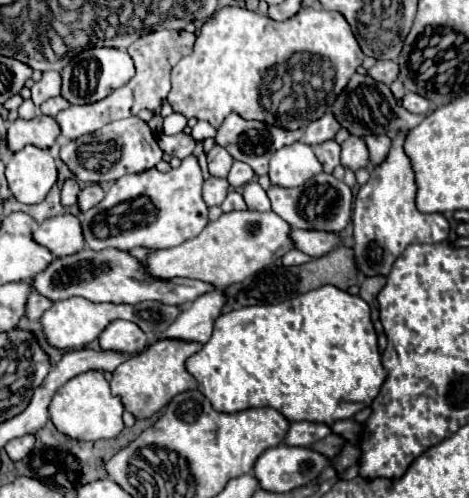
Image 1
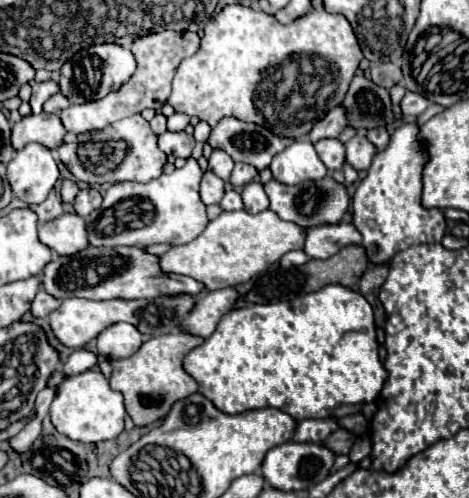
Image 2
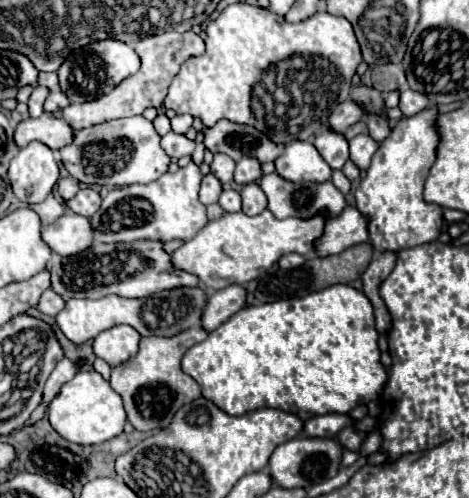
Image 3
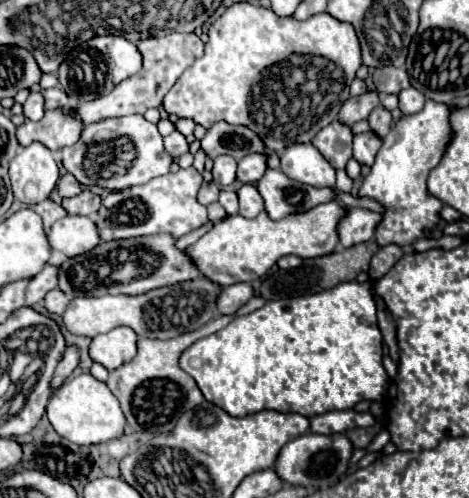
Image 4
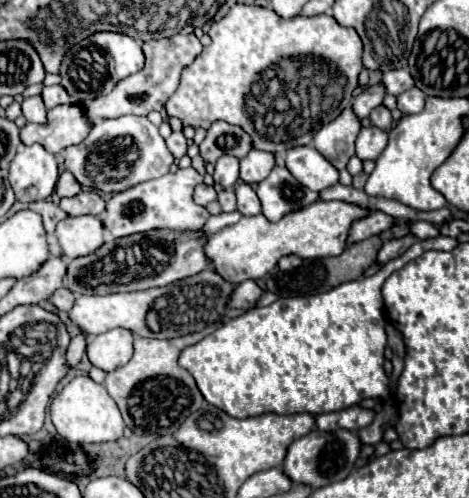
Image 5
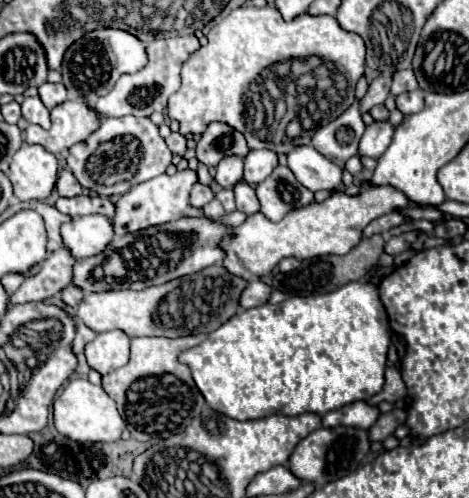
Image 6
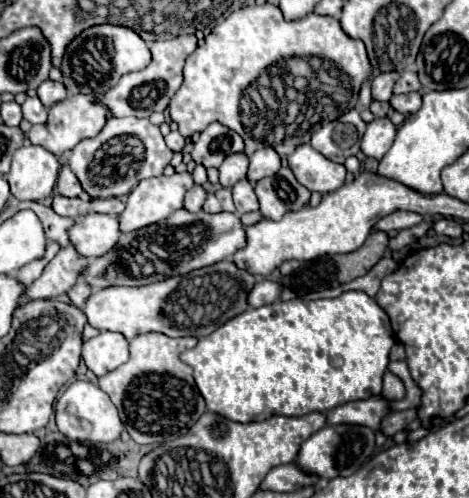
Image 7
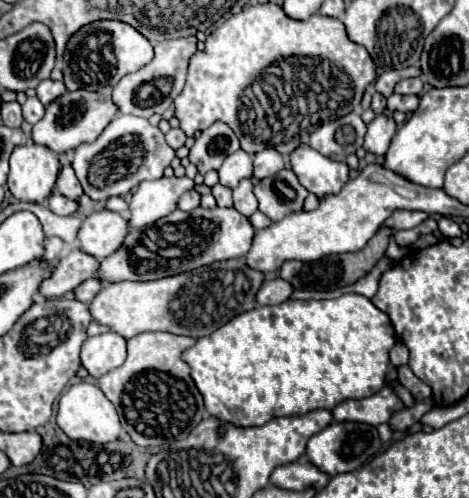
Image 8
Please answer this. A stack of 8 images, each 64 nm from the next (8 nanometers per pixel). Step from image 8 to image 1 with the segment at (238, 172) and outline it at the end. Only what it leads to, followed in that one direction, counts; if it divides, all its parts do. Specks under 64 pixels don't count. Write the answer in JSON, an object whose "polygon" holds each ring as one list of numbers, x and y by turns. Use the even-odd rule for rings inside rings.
{"polygon":[[214,144,214,148,206,156,208,156,208,170,210,170,210,174,226,178,230,168,232,168,234,158,222,146,218,146,218,144]]}

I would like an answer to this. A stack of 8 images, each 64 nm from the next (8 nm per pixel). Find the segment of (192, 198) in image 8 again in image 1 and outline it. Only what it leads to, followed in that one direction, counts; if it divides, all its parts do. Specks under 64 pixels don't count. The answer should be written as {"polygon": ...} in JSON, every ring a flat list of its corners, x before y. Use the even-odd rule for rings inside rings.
{"polygon":[[210,176,204,182,204,202,208,206,220,206,224,202,224,196,228,194,228,190,230,190,230,184,226,178]]}

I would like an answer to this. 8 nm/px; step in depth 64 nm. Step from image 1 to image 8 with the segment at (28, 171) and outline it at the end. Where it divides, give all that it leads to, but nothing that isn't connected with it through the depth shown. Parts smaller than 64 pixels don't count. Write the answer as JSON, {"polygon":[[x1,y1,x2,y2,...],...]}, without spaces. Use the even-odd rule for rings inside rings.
{"polygon":[[38,144,18,146,10,156,8,190,16,200,44,204,52,194,60,170,58,156]]}

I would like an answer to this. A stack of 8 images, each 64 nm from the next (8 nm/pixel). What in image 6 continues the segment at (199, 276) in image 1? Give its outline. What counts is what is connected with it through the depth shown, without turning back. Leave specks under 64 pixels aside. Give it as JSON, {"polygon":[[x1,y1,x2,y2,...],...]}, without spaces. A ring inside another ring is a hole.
{"polygon":[[368,184,360,186,358,196,346,196,342,192,332,194,324,202,312,202,300,210,288,212,280,222,270,222,264,214,248,216,240,226,232,228,232,236,224,236,220,240,220,248,224,248,222,266,240,276,250,280,252,276,266,276,274,270,274,266,286,258,294,256,298,260,316,258,316,256,330,256,330,254,348,254,362,238,362,230,378,216,394,212,396,208,412,206,402,192,390,186,370,188]]}

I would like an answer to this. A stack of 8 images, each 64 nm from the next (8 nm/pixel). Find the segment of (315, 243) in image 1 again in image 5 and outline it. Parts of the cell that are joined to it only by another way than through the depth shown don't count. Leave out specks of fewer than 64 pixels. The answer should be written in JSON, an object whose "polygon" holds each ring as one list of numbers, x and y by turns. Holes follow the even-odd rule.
{"polygon":[[368,212,368,216,362,216,360,220,356,220,356,224,352,224,352,228,348,230,348,244,362,242,370,236,376,236,388,230,392,224,394,224,392,216,384,212]]}

